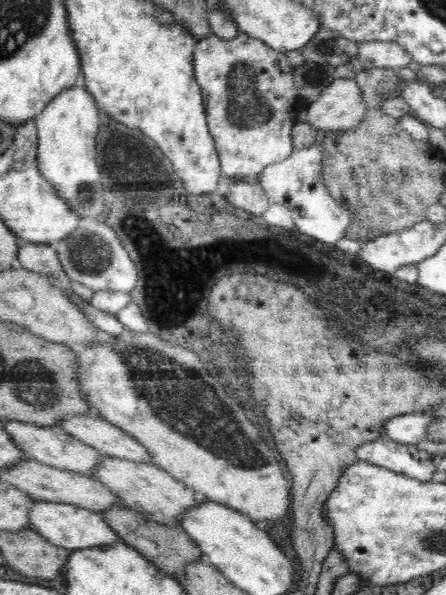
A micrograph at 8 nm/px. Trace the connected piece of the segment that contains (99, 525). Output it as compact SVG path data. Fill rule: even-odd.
M34 500L34 503L35 505L31 507L30 511L30 528L55 546L65 547L68 550L78 550L113 545L120 541L119 536L107 526L102 513L82 509L69 503L43 500Z

